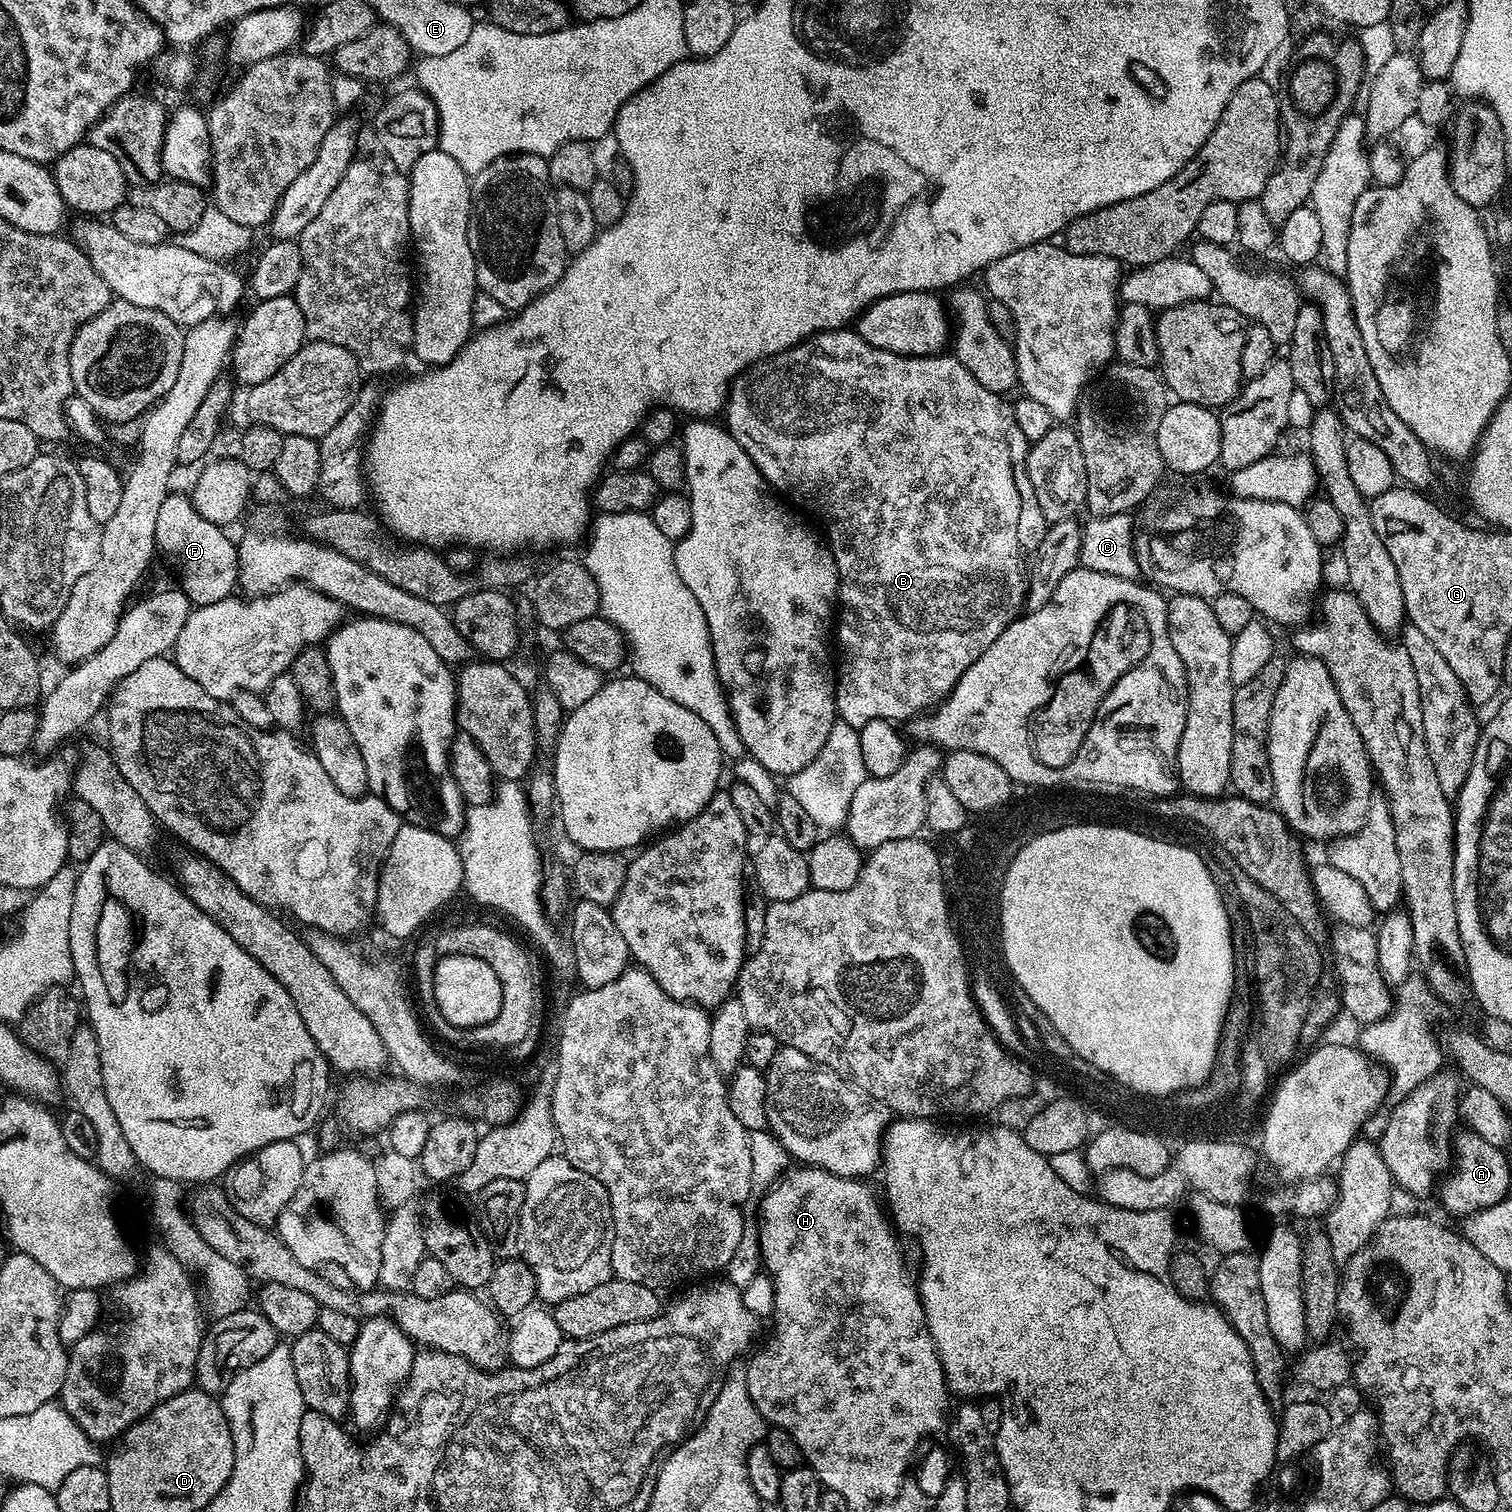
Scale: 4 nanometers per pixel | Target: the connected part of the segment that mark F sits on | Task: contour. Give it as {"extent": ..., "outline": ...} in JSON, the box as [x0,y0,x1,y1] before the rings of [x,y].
{"extent":[155,493,239,607],"outline":[[[169,493],[158,510],[155,527],[157,551],[178,572],[179,587],[195,607],[229,599],[239,583],[239,547],[226,533],[223,527],[202,518],[191,499],[183,493]]]}

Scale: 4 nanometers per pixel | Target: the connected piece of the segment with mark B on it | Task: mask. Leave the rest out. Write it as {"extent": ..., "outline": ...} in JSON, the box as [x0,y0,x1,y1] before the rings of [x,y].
{"extent":[726,330,1046,730],"outline":[[[854,330],[818,332],[815,336],[810,336],[800,344],[794,345],[793,348],[787,348],[784,352],[779,352],[777,356],[770,356],[758,364],[753,364],[750,374],[737,379],[731,385],[726,405],[726,416],[728,412],[726,427],[730,435],[740,443],[742,450],[746,450],[746,454],[750,454],[750,458],[758,466],[758,470],[764,475],[764,479],[777,493],[785,494],[784,492],[789,492],[794,499],[801,500],[810,511],[817,512],[824,519],[825,529],[823,528],[823,531],[826,533],[826,543],[832,550],[832,557],[840,575],[840,590],[838,593],[840,636],[838,632],[836,715],[843,723],[850,725],[851,728],[859,730],[862,726],[866,726],[866,722],[874,722],[875,720],[891,720],[893,722],[905,720],[905,722],[908,722],[921,714],[927,713],[929,710],[935,709],[951,694],[956,683],[962,678],[962,674],[966,674],[966,670],[970,670],[970,666],[974,666],[974,662],[978,662],[978,658],[982,658],[982,654],[994,643],[998,638],[998,634],[1002,634],[1002,630],[1006,630],[1006,626],[1017,619],[1025,607],[1028,594],[1030,550],[1036,549],[1042,542],[1046,521],[1042,514],[1042,506],[1038,506],[1038,498],[1034,494],[1034,486],[1030,482],[1030,474],[1028,473],[1030,442],[1026,438],[1026,434],[1022,434],[1022,430],[1018,427],[1018,422],[1014,418],[1012,404],[1004,400],[1007,399],[1001,393],[986,390],[986,386],[982,386],[982,382],[978,382],[978,378],[974,378],[974,374],[970,374],[970,370],[966,370],[966,366],[962,366],[962,362],[958,362],[955,355],[899,356],[893,352],[870,346],[870,342],[866,342]]]}

